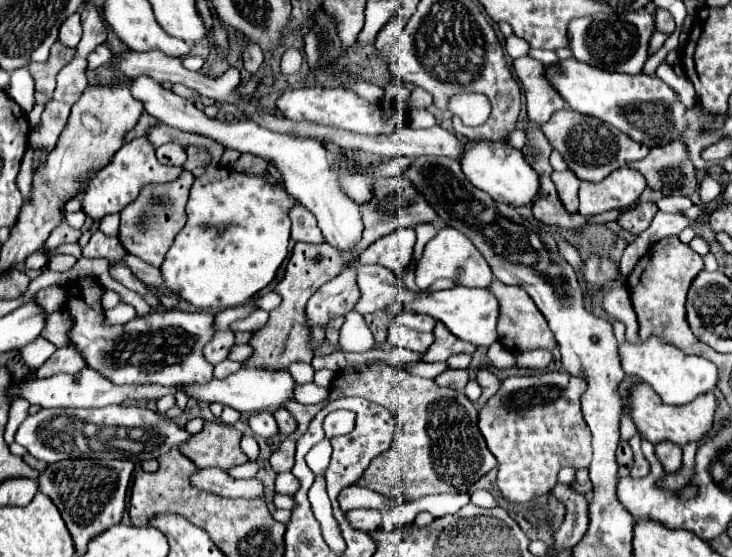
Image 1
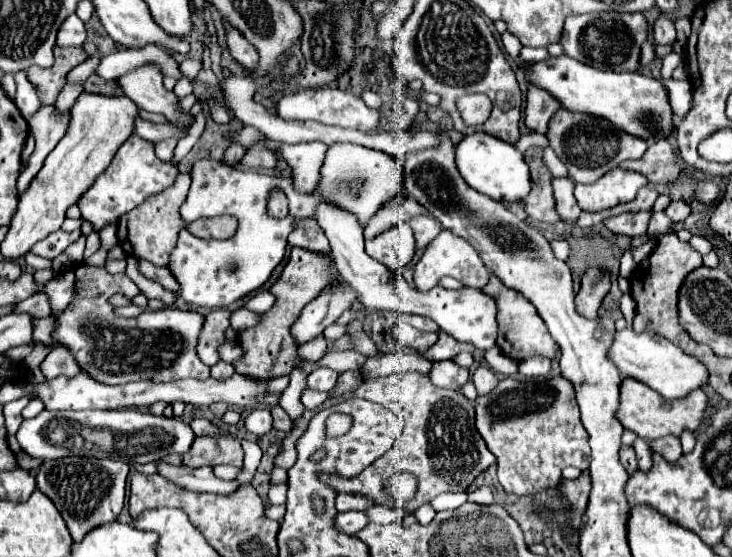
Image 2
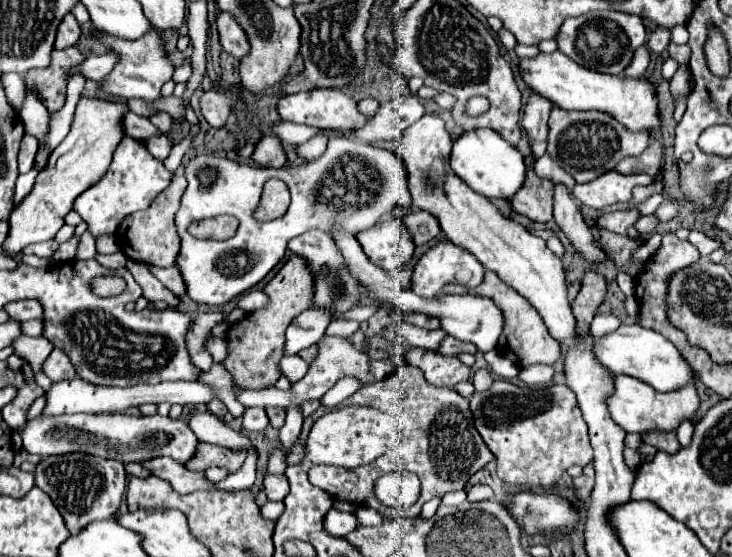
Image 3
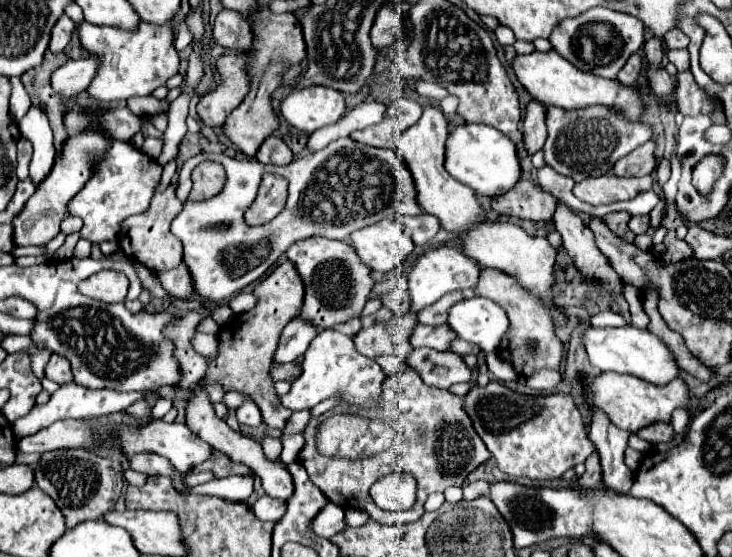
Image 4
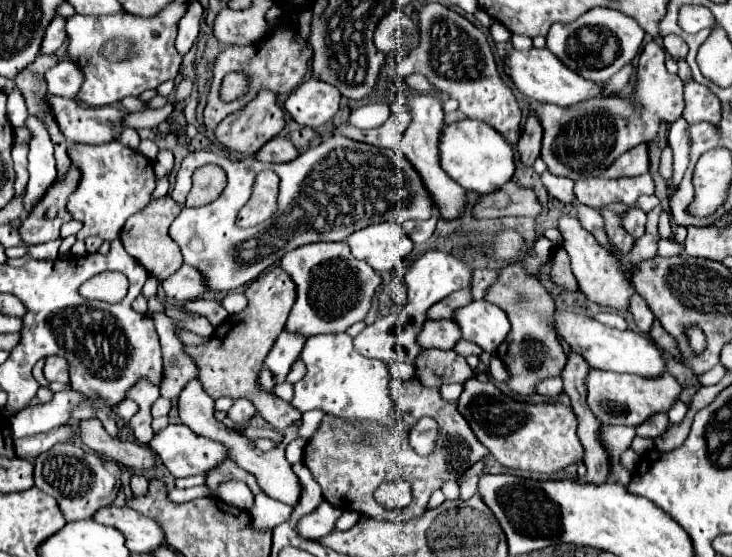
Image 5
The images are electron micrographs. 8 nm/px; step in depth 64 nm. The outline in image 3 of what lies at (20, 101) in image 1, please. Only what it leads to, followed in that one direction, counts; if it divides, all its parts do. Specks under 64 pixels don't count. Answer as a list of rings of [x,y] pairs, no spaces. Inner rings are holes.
[[[28,90],[26,102],[20,110],[22,116],[22,124],[26,128],[26,134],[34,136],[38,140],[38,152],[36,152],[36,170],[40,172],[40,168],[46,166],[46,160],[50,158],[52,148],[48,146],[48,124],[50,124],[50,114],[44,108],[44,104],[38,100],[38,96],[34,96]]]

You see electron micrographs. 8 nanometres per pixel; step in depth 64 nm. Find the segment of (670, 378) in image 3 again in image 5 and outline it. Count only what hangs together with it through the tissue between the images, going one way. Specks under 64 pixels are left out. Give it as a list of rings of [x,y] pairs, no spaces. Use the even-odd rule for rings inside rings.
[[[554,310],[552,314],[552,328],[556,330],[558,338],[564,340],[570,352],[578,352],[586,358],[586,362],[594,368],[612,370],[612,372],[632,372],[640,376],[660,376],[664,370],[664,362],[656,346],[642,334],[632,330],[616,330],[610,326],[600,324],[594,318],[570,312],[570,310]]]

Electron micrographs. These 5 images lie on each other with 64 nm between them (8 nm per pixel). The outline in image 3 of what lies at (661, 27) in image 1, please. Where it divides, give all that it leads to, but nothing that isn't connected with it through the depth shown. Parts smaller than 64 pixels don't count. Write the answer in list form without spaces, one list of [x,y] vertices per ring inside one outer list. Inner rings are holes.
[[[656,28],[648,38],[648,50],[652,54],[660,56],[668,48],[668,42],[670,42],[670,32],[664,28]]]

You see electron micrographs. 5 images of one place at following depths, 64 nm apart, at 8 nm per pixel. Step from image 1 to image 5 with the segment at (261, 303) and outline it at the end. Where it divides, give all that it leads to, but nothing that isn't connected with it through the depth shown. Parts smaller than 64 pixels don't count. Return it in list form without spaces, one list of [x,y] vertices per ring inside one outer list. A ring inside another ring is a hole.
[[[230,292],[230,294],[226,294],[222,300],[220,300],[220,304],[222,304],[222,308],[228,312],[228,314],[238,314],[238,312],[242,312],[244,308],[246,308],[246,296],[242,294],[242,292]]]

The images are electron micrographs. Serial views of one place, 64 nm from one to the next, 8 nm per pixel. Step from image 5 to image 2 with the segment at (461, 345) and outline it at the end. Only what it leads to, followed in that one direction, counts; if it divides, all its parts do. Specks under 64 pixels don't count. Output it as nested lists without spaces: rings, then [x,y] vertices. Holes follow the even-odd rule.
[[[440,332],[438,342],[426,352],[426,356],[428,356],[430,360],[446,360],[446,358],[452,358],[452,356],[464,352],[464,350],[466,350],[466,352],[472,352],[472,346],[466,344],[466,342],[454,340],[454,338],[448,336],[446,332]]]

